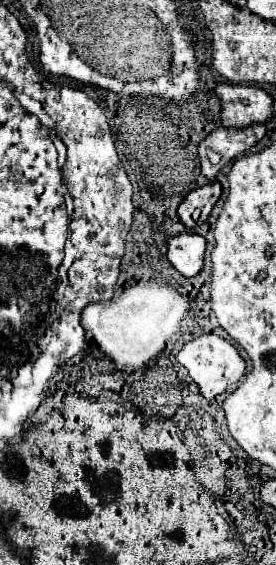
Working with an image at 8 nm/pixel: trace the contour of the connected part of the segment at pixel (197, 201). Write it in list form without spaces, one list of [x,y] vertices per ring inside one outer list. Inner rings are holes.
[[[213,181],[213,183],[205,185],[205,187],[199,187],[199,189],[191,191],[191,193],[187,195],[187,199],[179,205],[177,215],[179,215],[179,219],[183,221],[183,225],[185,225],[187,229],[193,229],[193,227],[197,227],[197,223],[193,223],[191,213],[193,213],[195,209],[201,209],[201,211],[203,211],[201,219],[207,219],[219,197],[221,197],[221,185],[219,185],[217,181]]]

